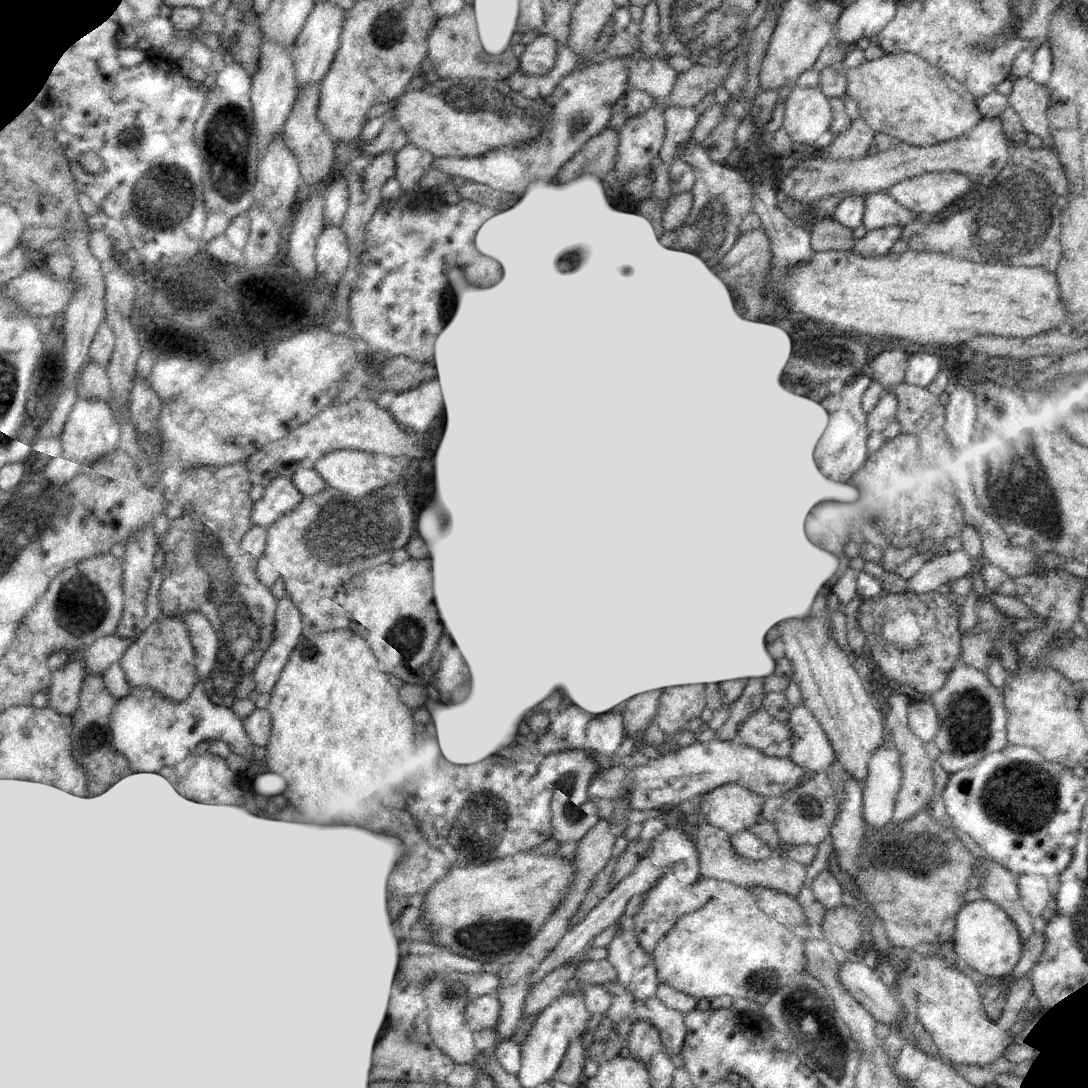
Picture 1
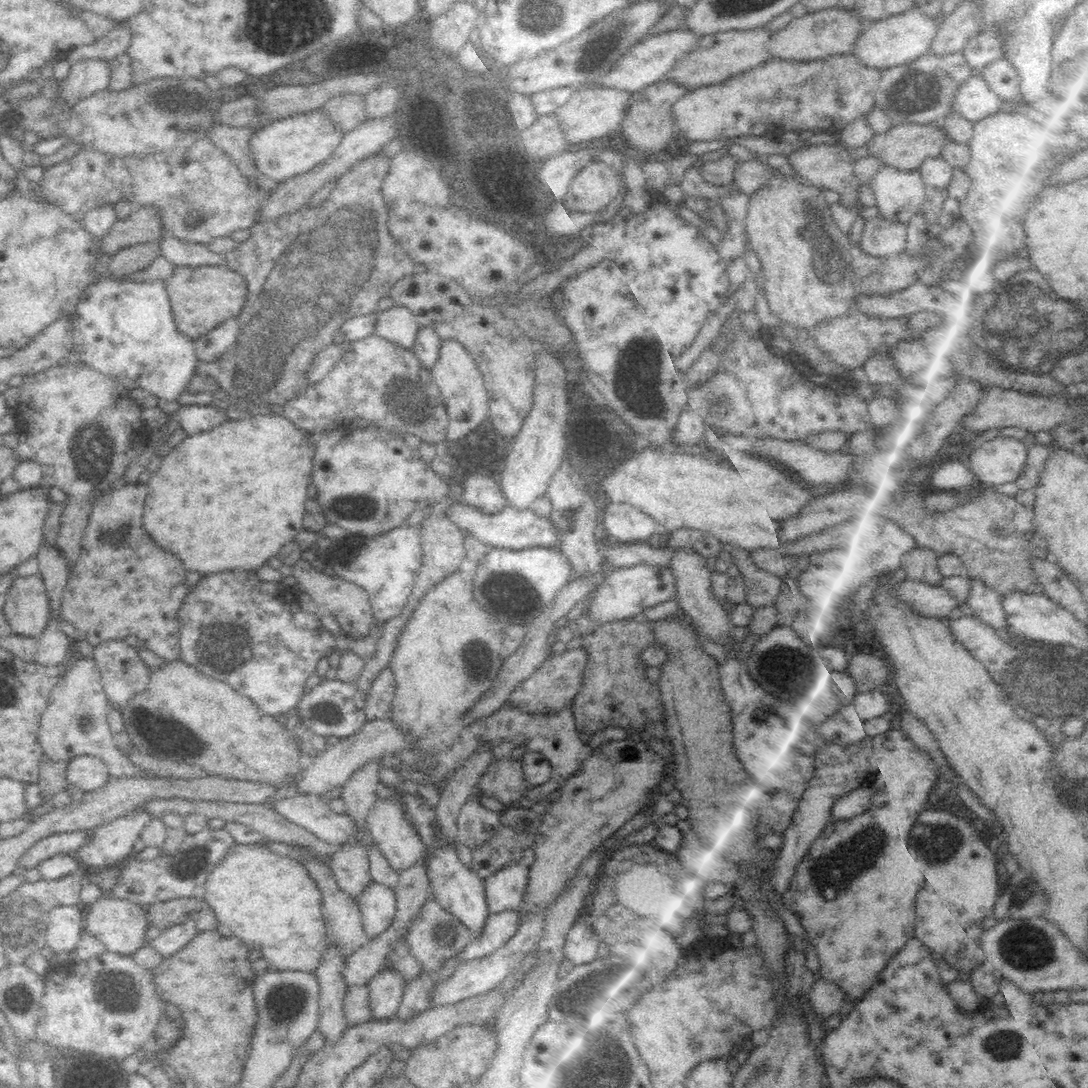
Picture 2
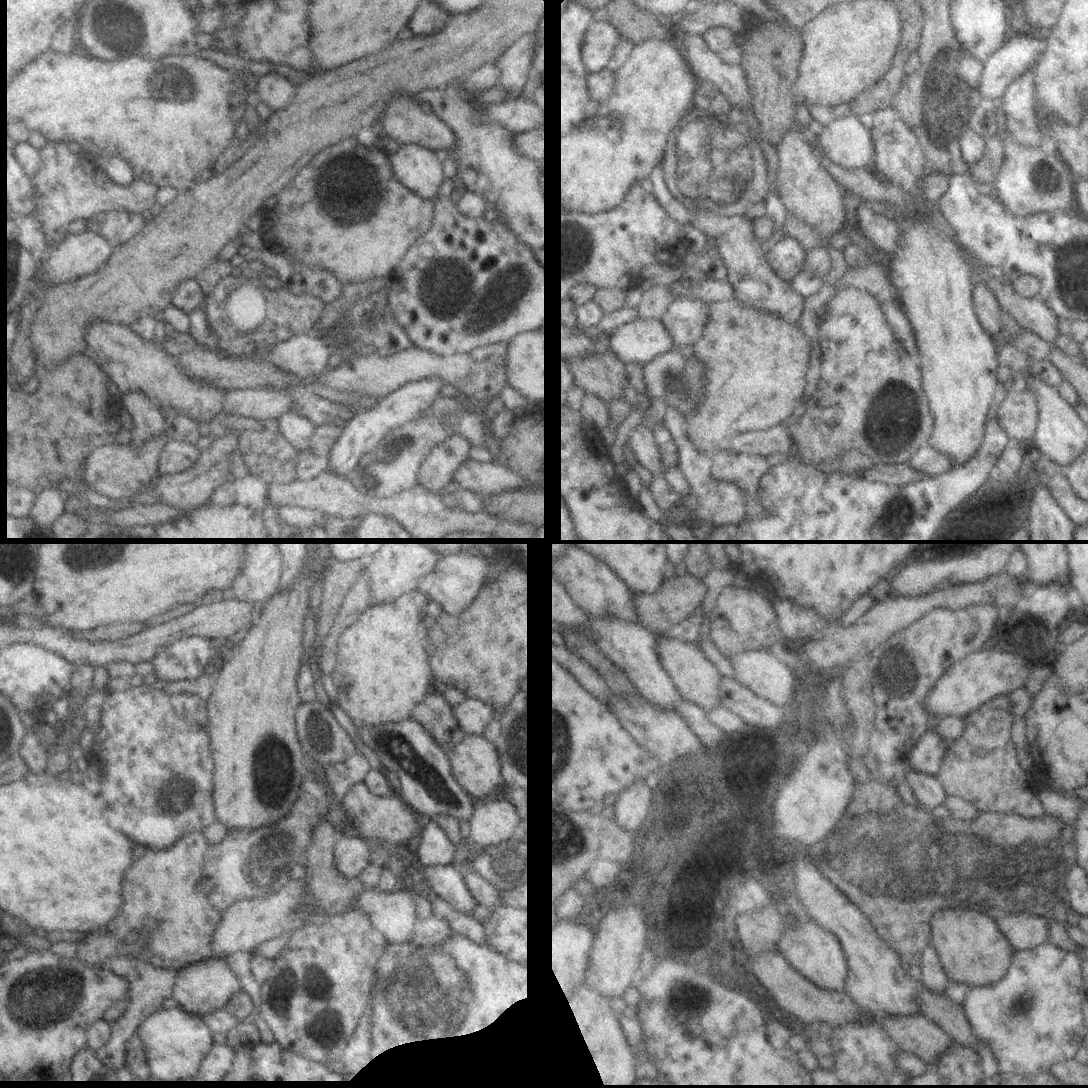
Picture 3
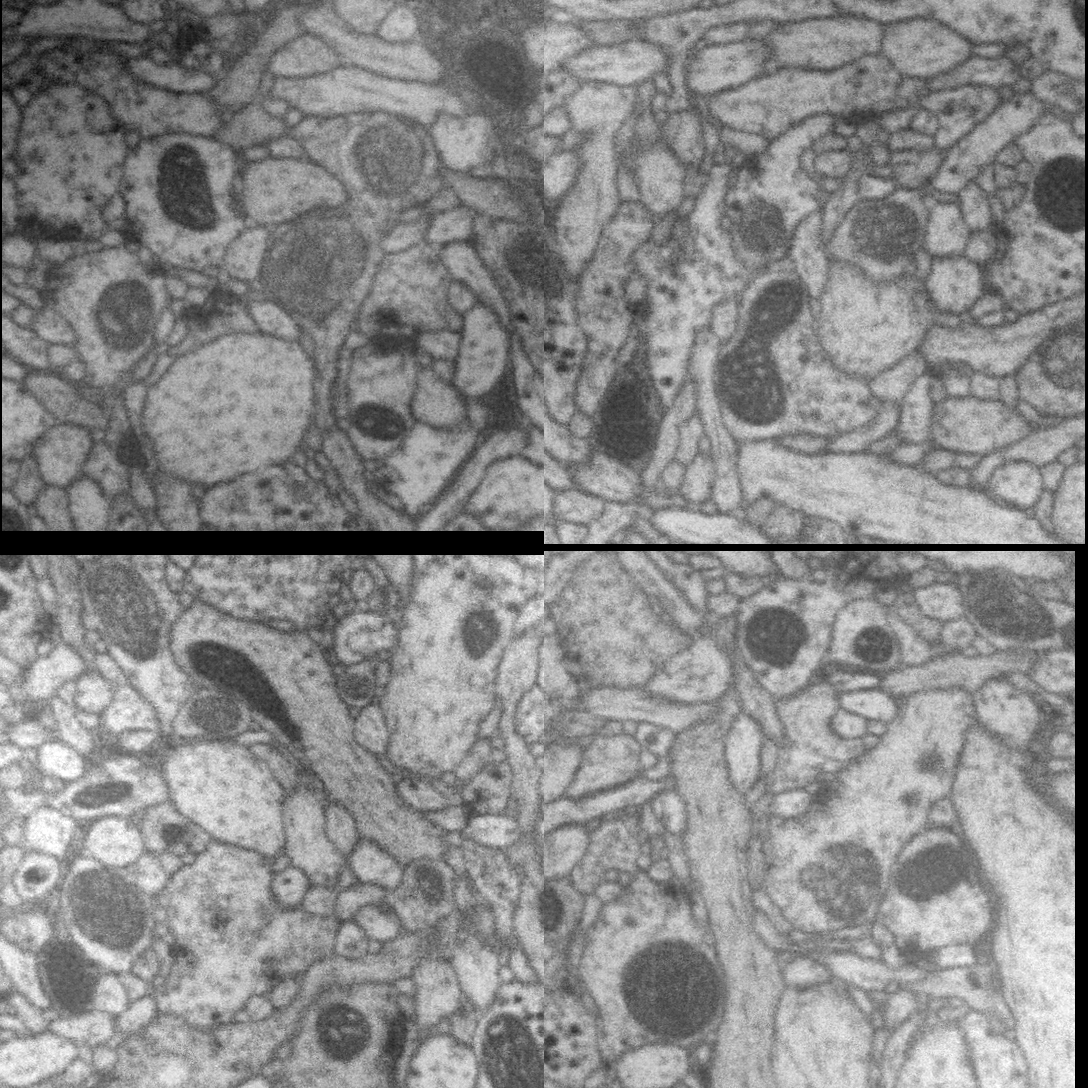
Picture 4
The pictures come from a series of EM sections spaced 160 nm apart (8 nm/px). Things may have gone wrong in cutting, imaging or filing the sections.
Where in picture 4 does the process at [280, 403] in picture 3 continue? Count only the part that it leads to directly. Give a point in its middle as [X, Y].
[555, 766]

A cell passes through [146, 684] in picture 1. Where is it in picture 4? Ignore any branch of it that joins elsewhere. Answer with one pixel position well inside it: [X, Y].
[273, 191]

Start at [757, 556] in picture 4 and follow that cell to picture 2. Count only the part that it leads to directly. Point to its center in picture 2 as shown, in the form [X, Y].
[625, 593]

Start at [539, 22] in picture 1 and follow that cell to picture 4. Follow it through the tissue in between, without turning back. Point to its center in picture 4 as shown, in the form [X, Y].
[947, 233]

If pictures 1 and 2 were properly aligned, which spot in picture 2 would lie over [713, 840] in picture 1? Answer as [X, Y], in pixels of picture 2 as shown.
[360, 866]

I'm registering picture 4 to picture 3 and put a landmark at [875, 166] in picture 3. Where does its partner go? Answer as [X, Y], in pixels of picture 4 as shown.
[986, 501]

